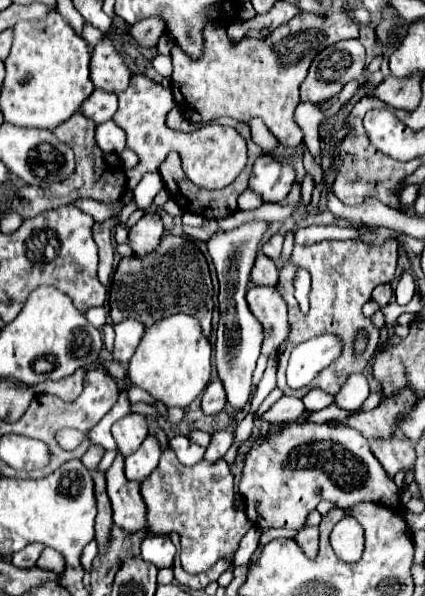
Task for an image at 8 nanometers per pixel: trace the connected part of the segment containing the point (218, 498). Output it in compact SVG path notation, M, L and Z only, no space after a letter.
M165 449L157 469L141 483L141 493L147 503L149 531L159 535L167 535L171 531L179 533L181 565L187 573L203 573L219 559L233 561L241 537L253 525L245 513L239 513L233 507L233 473L223 459L183 467L173 451Z

